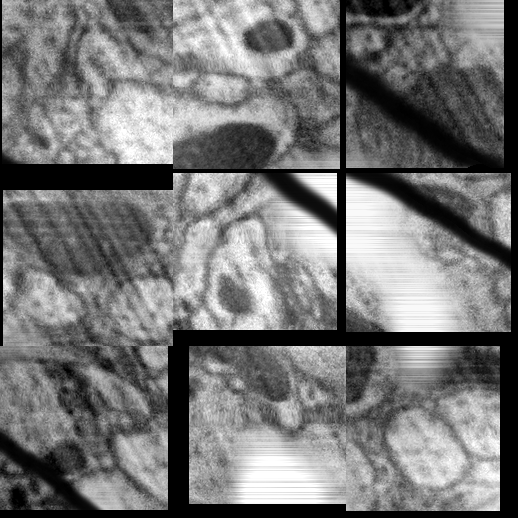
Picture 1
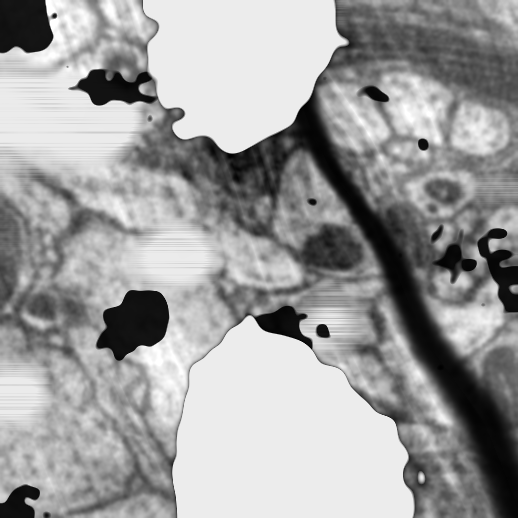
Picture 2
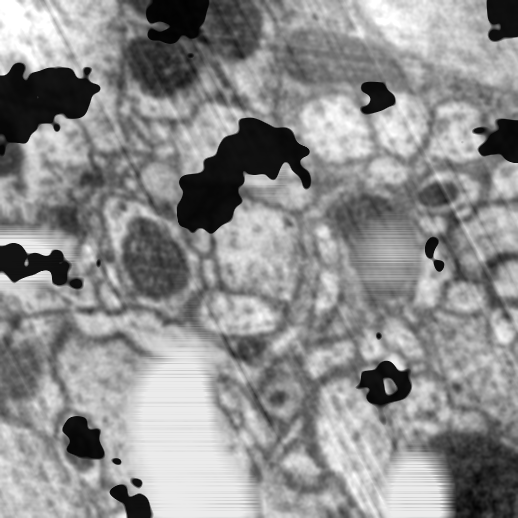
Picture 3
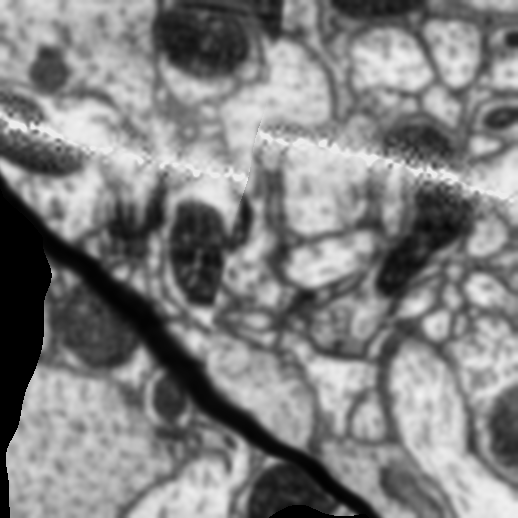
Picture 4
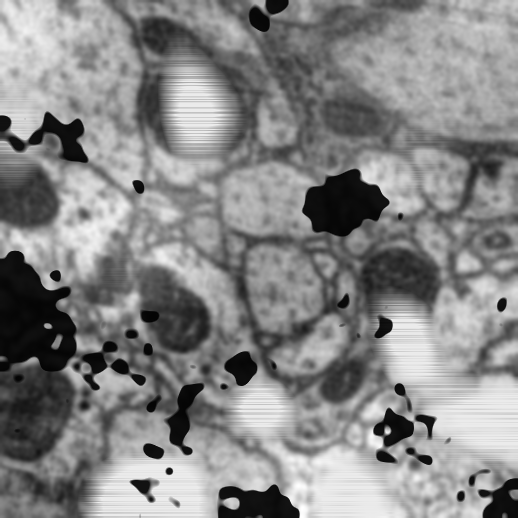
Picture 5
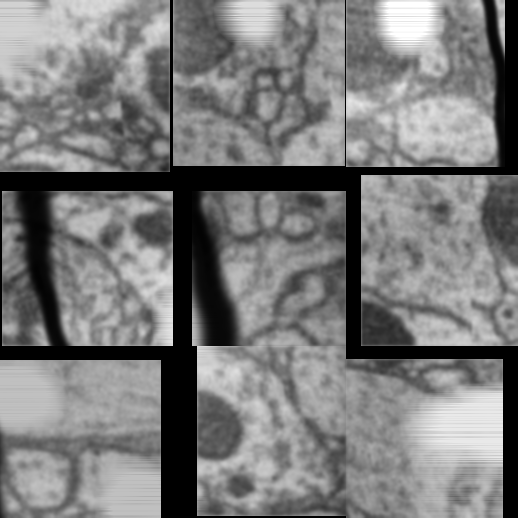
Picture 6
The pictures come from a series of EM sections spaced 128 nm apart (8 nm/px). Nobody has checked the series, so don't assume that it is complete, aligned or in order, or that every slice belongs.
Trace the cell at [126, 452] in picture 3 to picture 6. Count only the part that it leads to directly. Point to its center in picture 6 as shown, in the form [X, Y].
[402, 444]

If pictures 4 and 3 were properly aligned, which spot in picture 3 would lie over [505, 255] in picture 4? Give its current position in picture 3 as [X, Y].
[437, 319]

